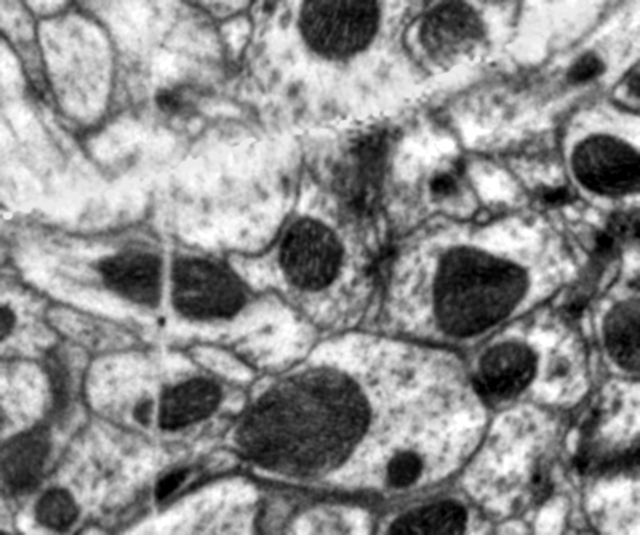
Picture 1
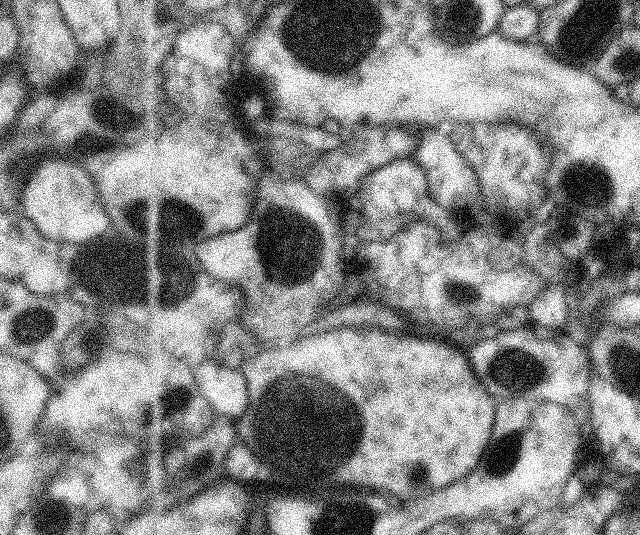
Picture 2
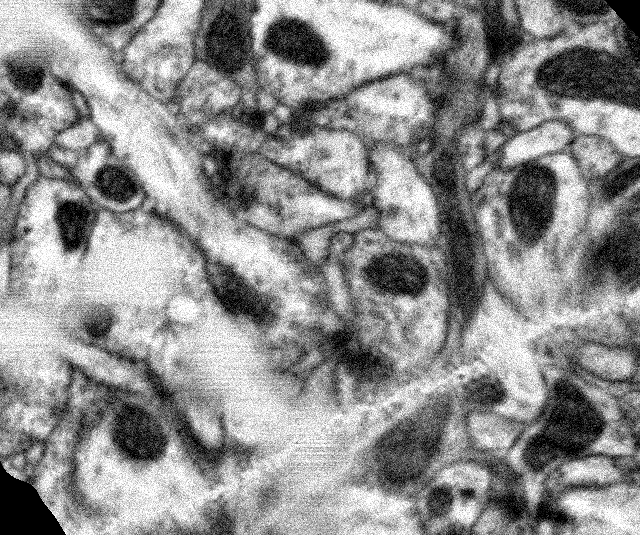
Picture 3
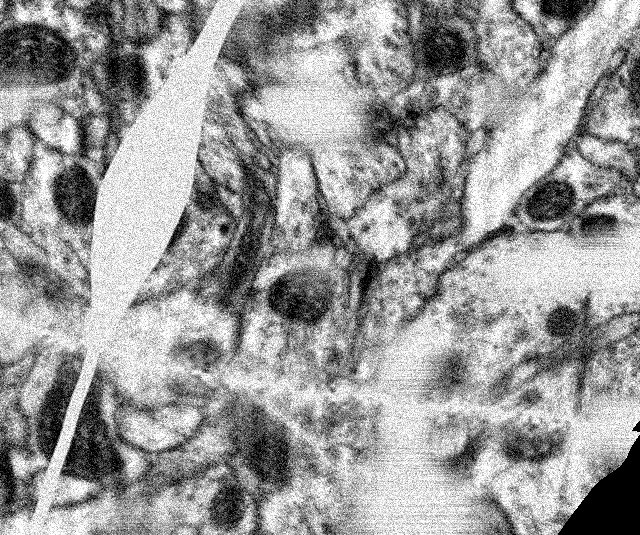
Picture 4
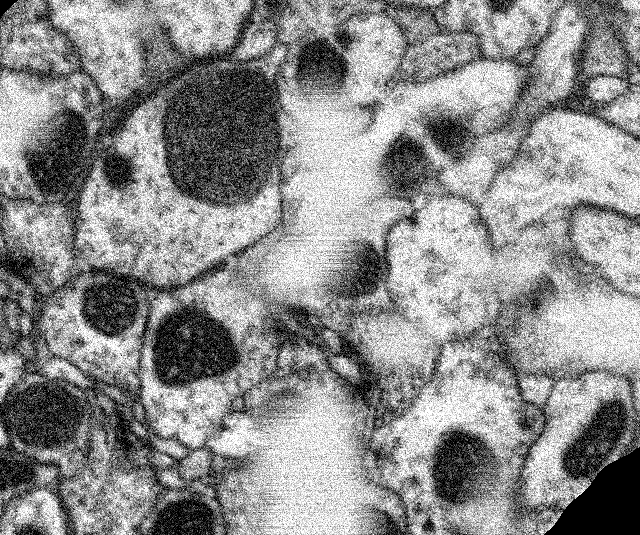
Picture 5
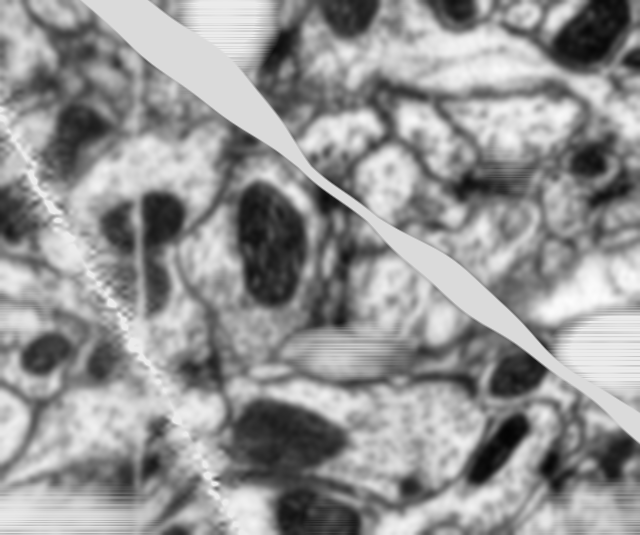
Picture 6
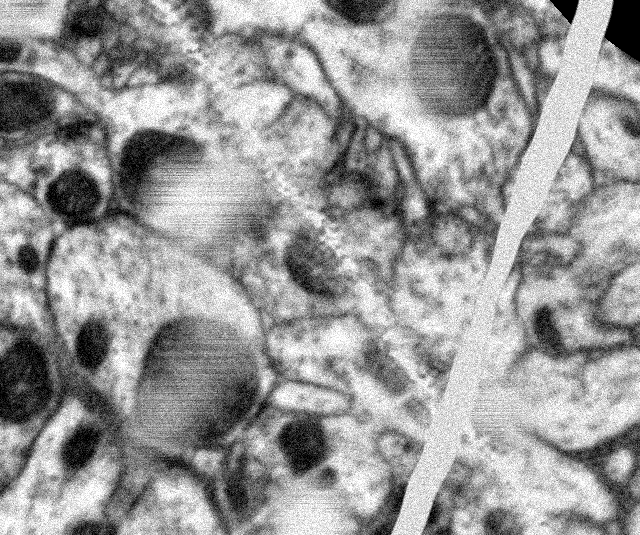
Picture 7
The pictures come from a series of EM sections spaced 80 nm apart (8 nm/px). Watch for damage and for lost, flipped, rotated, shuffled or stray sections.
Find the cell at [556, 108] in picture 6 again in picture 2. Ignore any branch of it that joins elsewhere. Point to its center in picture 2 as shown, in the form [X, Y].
[513, 172]

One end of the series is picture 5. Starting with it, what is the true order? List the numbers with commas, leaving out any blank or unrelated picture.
5, 1, 7, 2, 6, 4, 3

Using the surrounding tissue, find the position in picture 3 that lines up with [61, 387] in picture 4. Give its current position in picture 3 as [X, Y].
[571, 399]

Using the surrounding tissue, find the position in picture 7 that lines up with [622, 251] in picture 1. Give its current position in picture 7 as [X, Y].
[99, 56]

